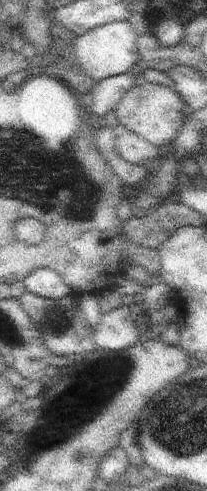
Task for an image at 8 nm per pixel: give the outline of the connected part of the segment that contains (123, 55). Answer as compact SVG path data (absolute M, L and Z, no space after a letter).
M114 21L80 35L75 40L75 52L77 52L77 62L81 64L81 70L87 76L91 76L94 82L130 73L141 61L137 50L137 32L133 24L125 21Z

